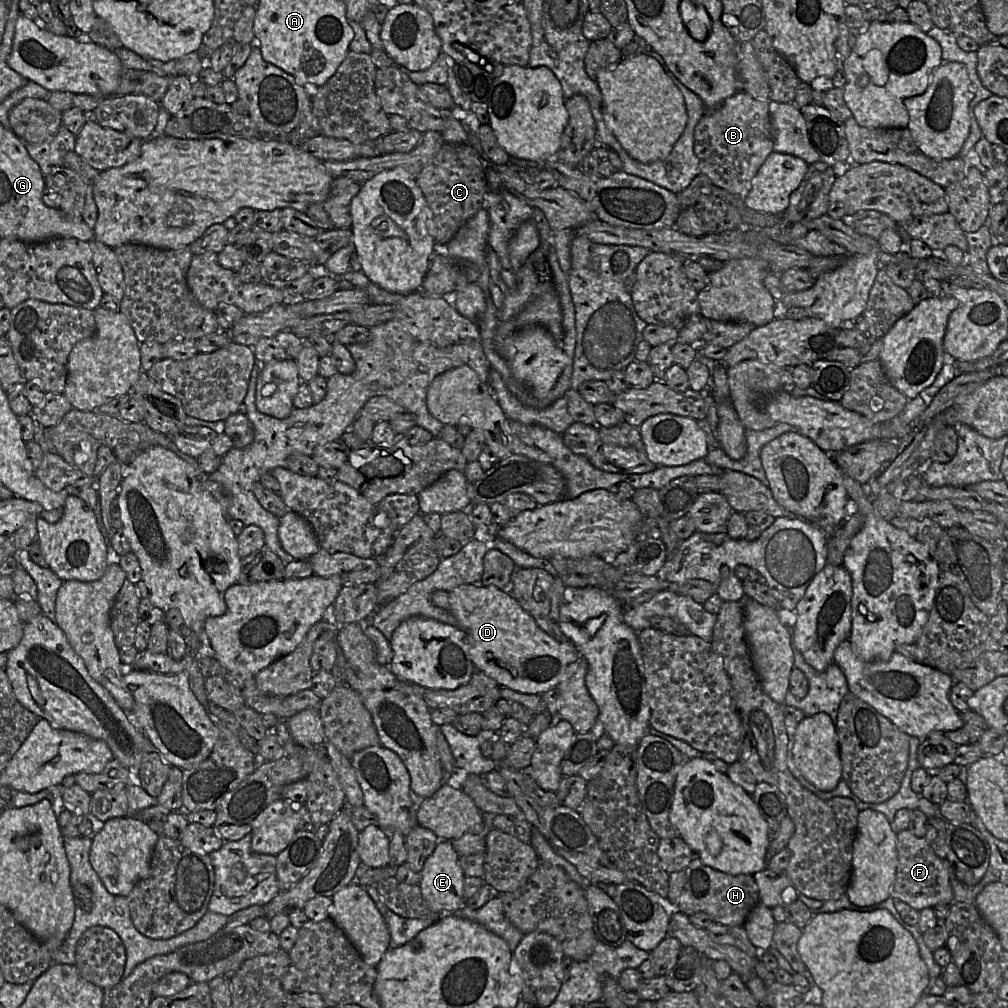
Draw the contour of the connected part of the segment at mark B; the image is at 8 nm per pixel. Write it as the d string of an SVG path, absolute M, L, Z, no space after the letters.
M739 91L733 96L725 99L721 104L714 108L706 109L702 119L699 121L694 132L694 152L699 159L699 167L701 173L705 174L712 183L720 188L723 188L733 194L739 195L743 200L748 193L753 177L757 174L759 168L765 162L766 158L774 151L773 150L773 129L769 110L770 101L762 101L751 97L749 94Z

